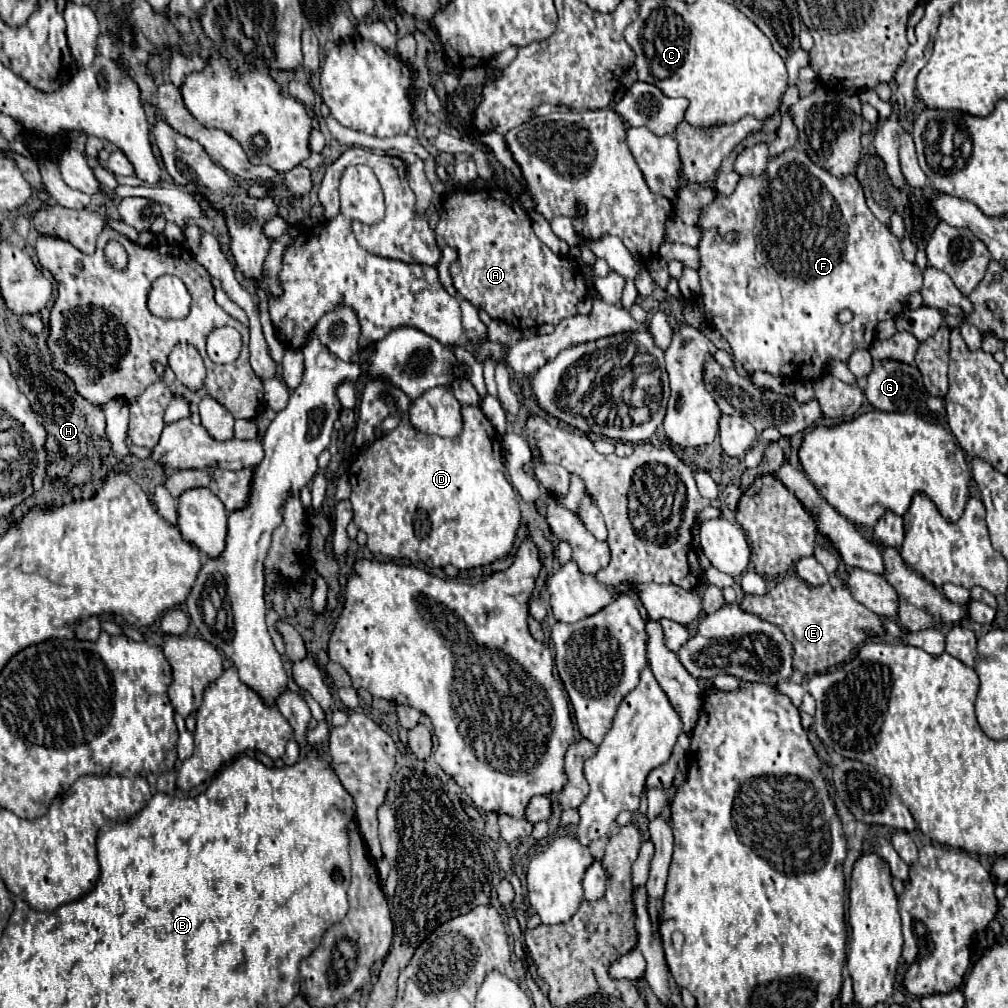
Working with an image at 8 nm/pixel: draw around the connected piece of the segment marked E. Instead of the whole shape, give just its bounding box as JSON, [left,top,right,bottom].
[740,575,884,675]

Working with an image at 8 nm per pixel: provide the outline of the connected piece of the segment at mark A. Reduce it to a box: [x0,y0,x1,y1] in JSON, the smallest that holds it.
[436,189,586,329]

